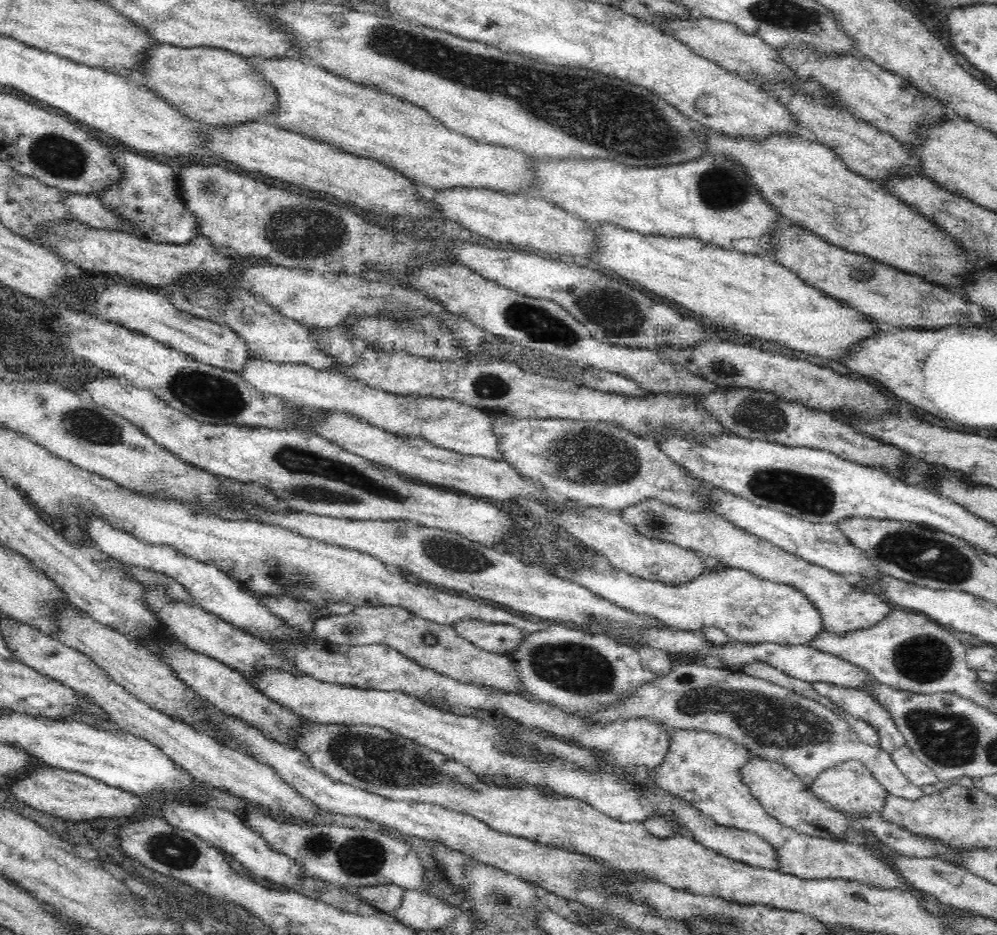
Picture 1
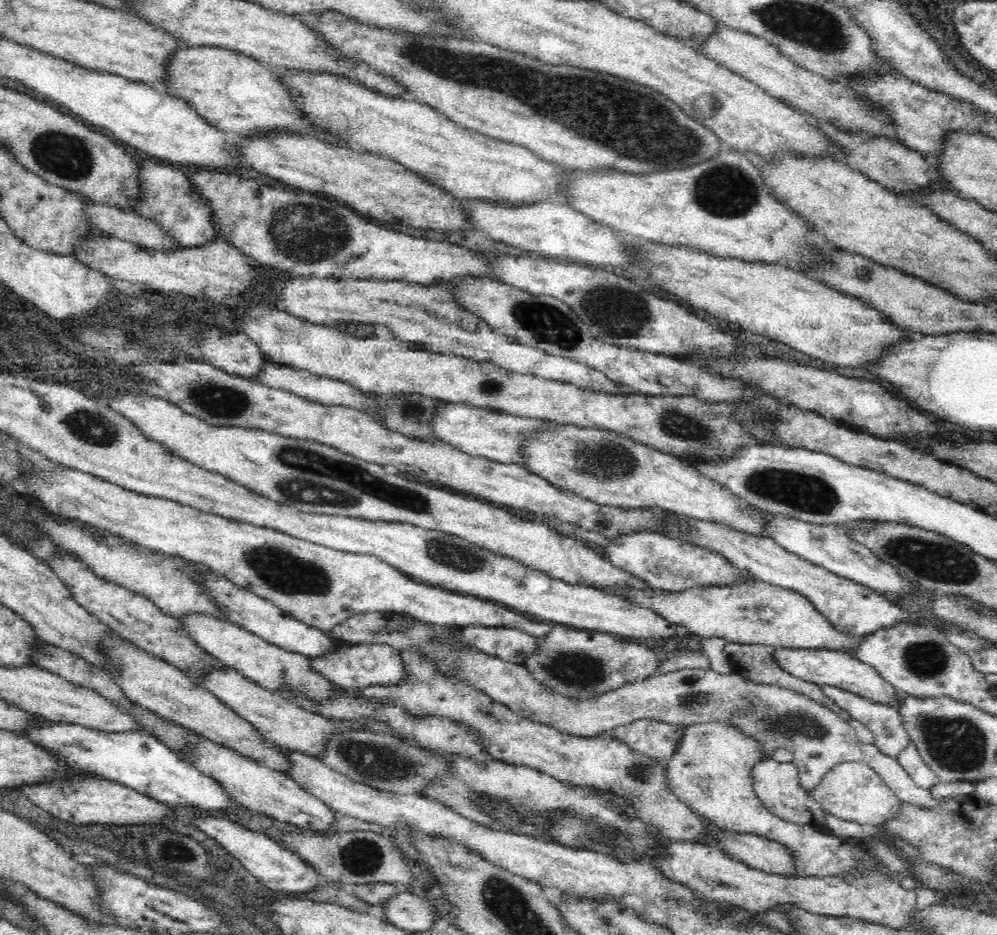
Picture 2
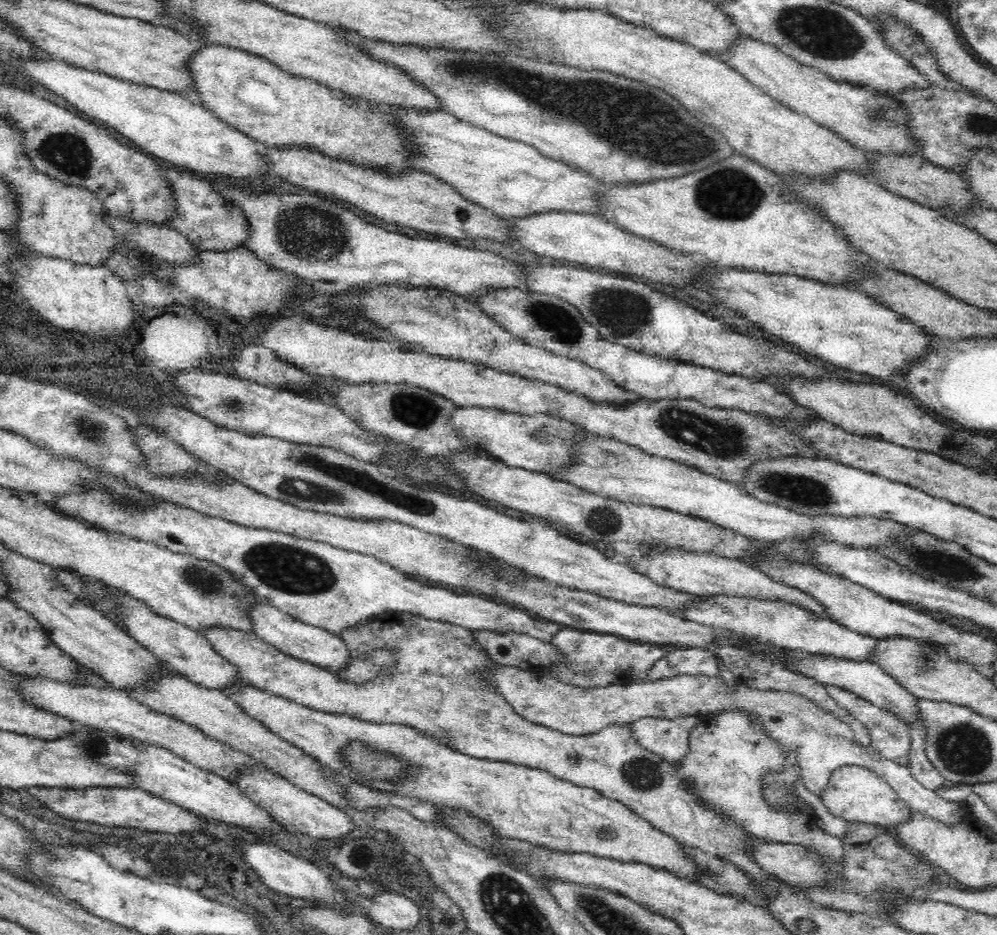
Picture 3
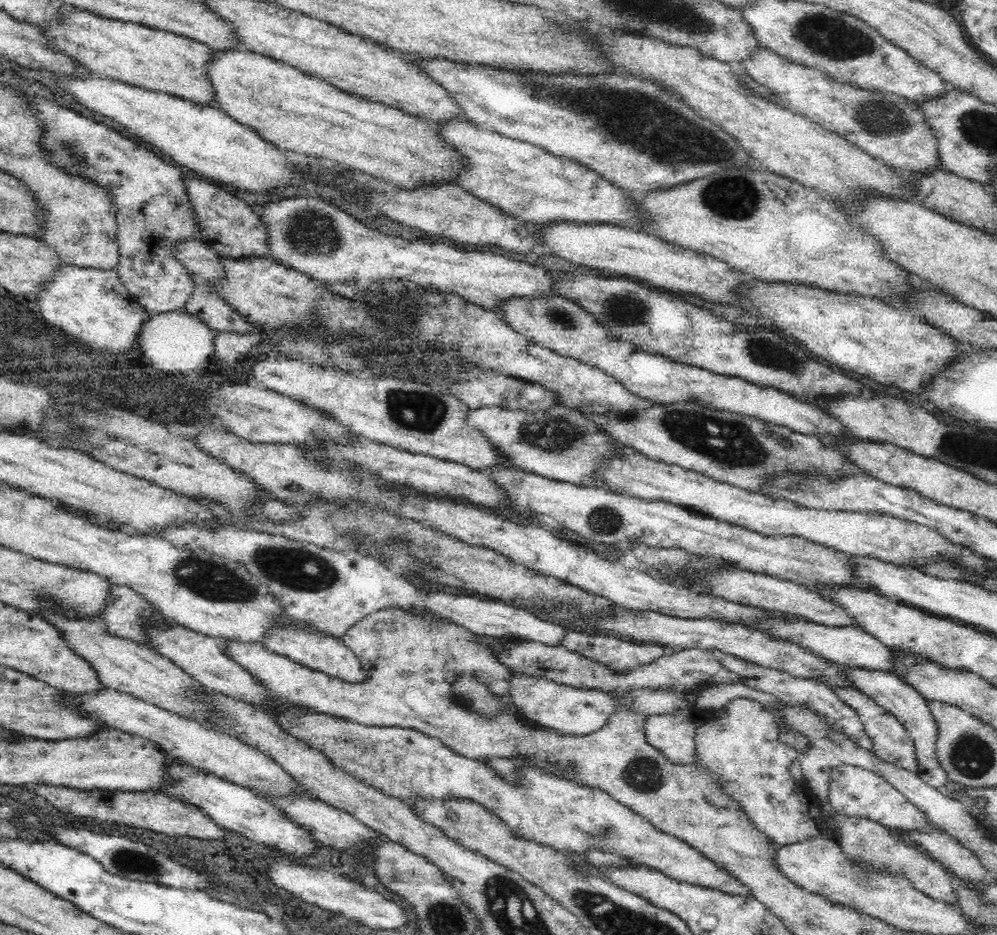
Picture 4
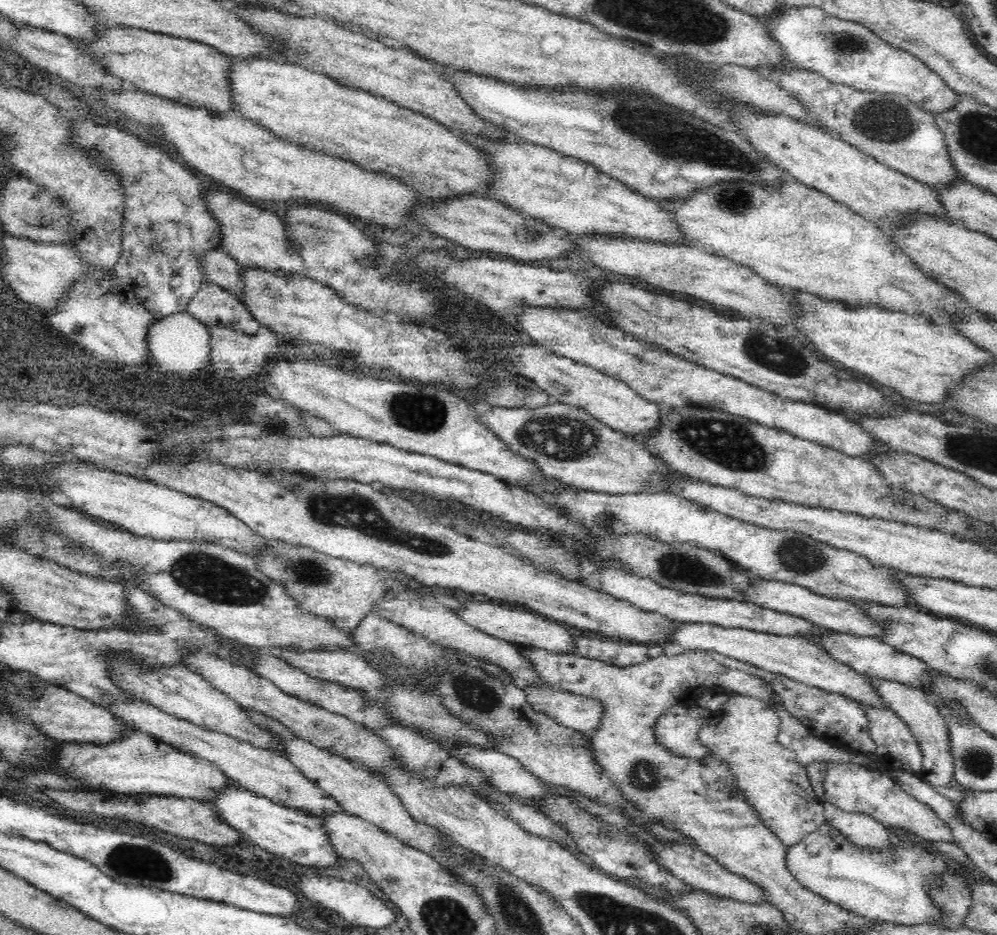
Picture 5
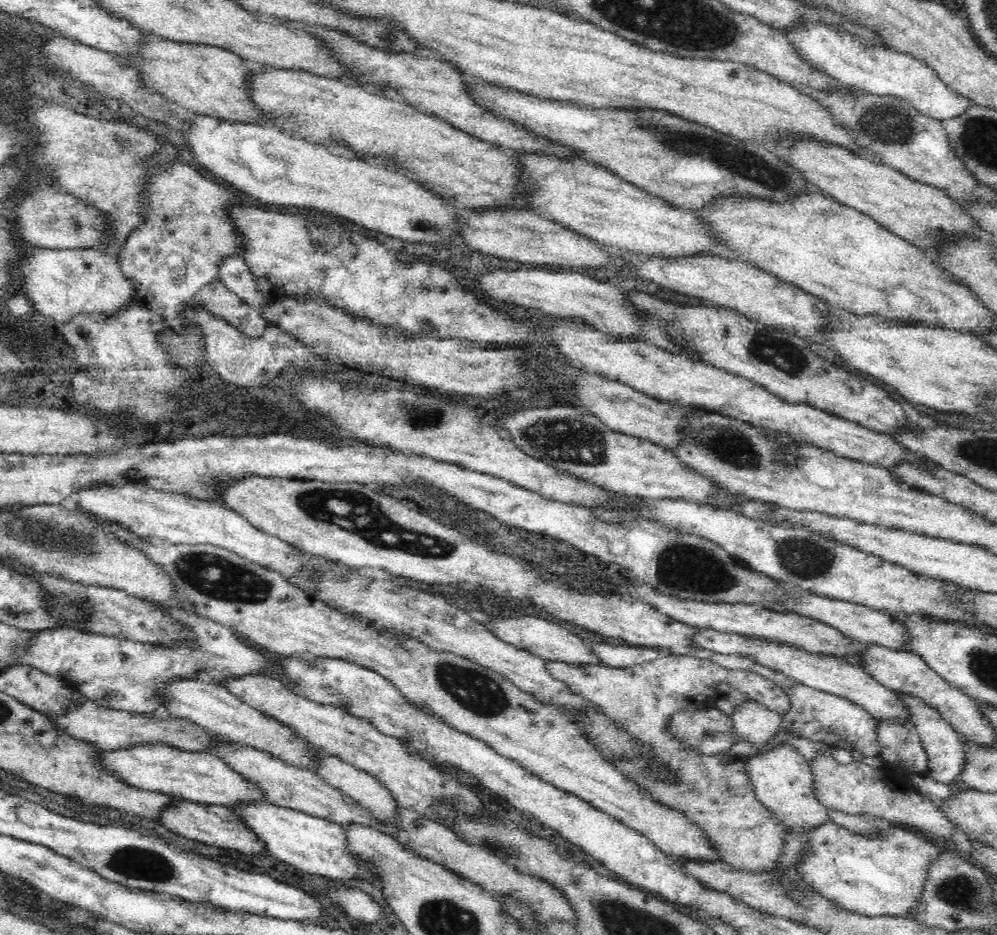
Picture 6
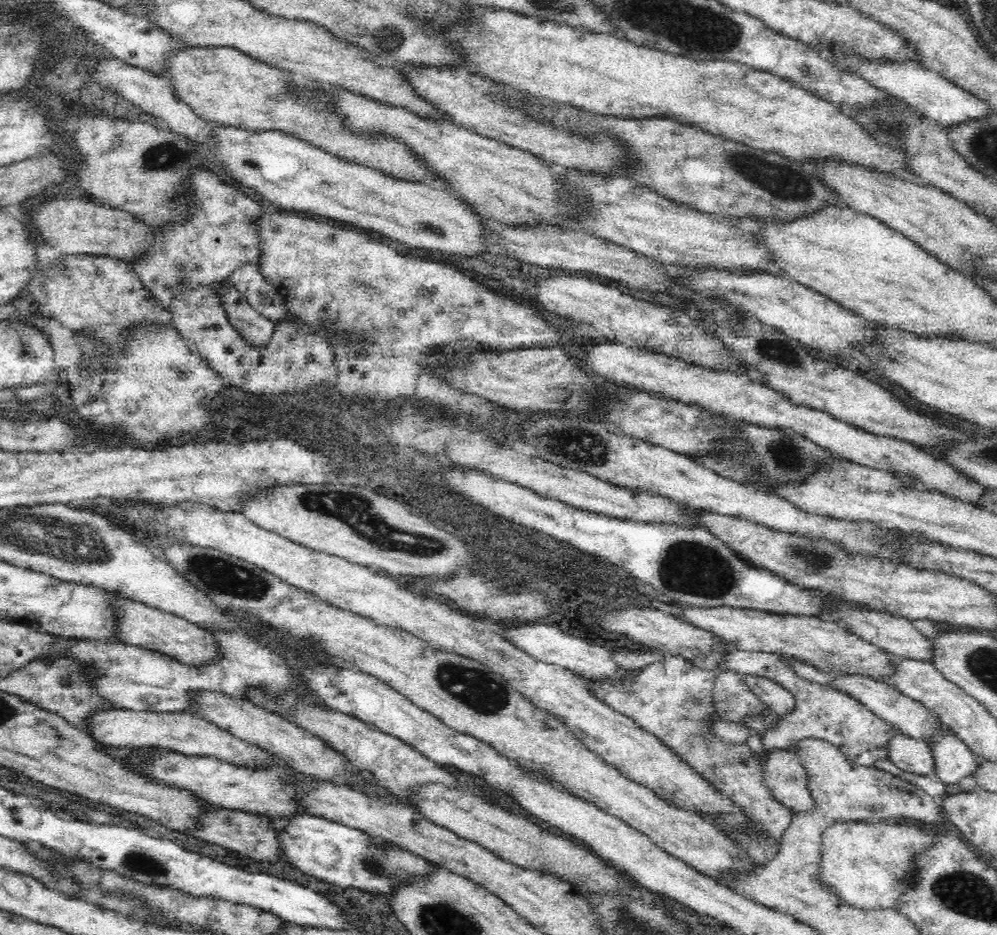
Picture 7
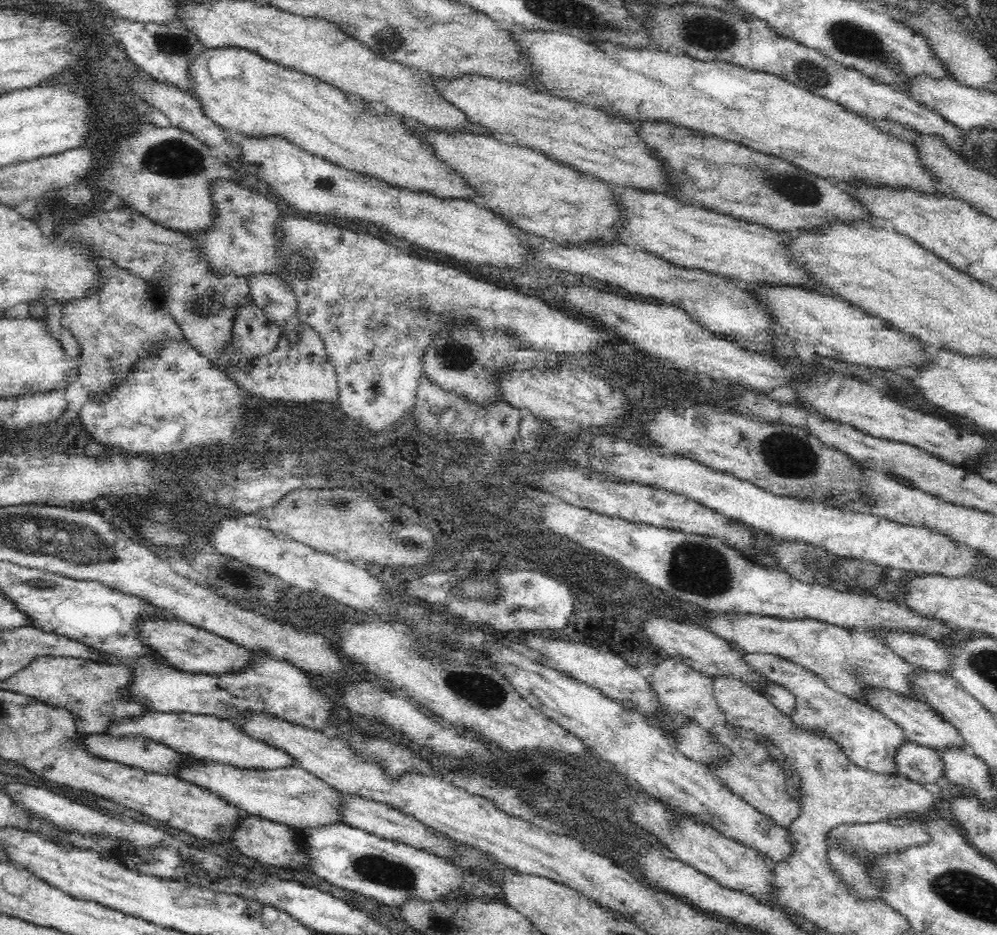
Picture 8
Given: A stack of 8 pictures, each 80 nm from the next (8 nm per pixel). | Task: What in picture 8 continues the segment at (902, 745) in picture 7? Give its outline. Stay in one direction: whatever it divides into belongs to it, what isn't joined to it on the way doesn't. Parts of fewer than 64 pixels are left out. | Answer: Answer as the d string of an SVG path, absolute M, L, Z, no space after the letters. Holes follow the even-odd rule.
M908 742L899 749L896 762L902 776L916 784L937 784L946 788L946 767L941 752Z

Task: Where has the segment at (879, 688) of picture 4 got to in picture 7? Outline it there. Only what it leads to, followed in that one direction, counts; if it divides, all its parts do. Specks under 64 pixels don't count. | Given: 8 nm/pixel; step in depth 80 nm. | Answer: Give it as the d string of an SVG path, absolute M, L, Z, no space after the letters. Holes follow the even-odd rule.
M942 732L930 743L936 759L934 777L945 784L956 784L962 778L974 778L981 760L964 745L956 734Z

